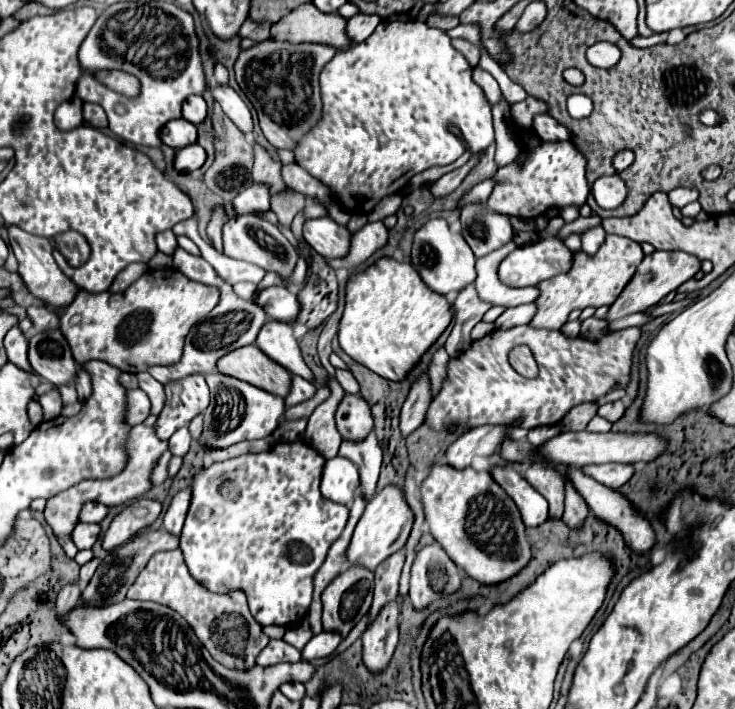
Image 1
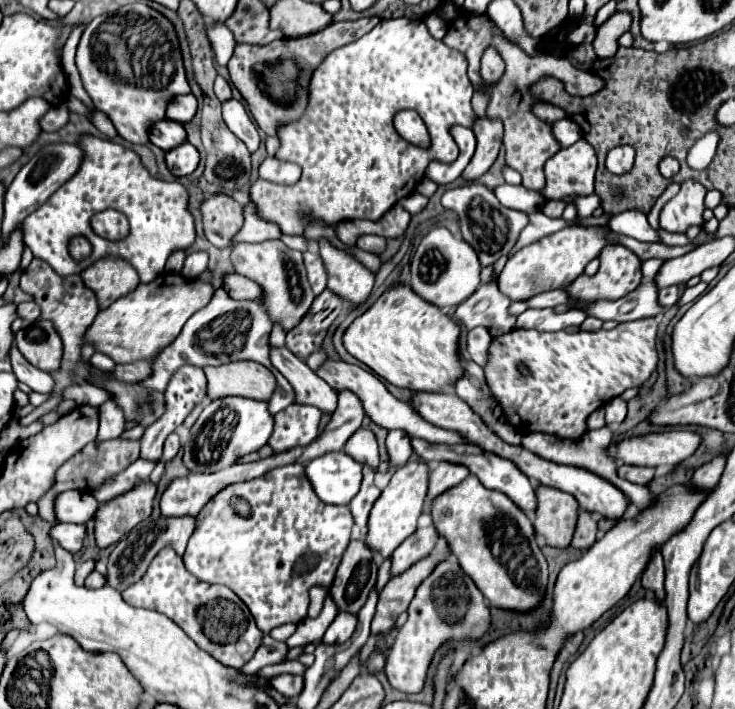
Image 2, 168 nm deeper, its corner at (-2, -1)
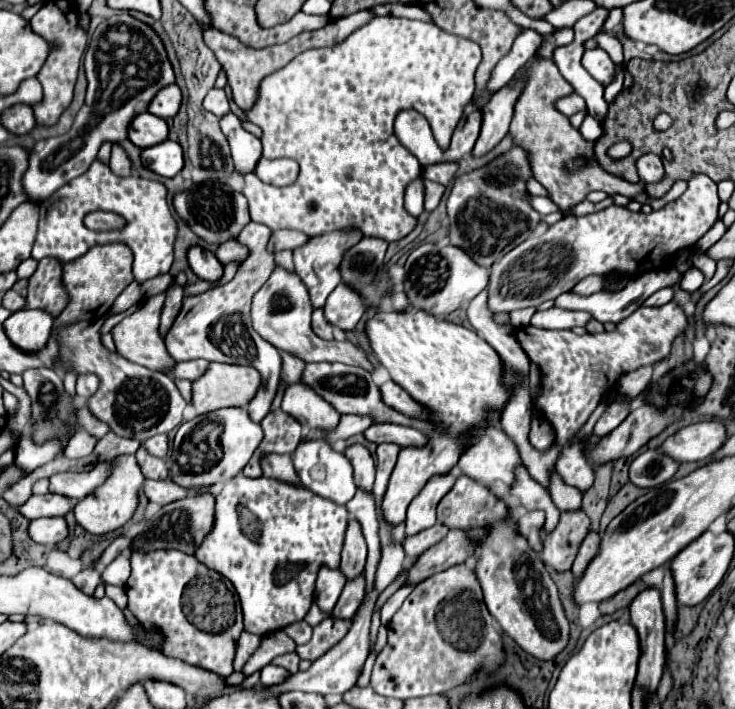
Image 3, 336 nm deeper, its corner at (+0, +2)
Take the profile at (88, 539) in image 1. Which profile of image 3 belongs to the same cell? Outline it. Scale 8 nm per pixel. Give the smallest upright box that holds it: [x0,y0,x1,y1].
[28,518,68,546]

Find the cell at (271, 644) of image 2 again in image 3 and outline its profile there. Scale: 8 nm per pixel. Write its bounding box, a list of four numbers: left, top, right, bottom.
[234,632,260,672]

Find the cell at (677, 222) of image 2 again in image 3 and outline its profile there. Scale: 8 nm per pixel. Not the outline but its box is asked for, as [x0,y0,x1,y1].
[488,174,718,312]

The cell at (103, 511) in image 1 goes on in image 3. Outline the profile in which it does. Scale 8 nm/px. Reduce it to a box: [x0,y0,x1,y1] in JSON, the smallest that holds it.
[20,494,76,520]

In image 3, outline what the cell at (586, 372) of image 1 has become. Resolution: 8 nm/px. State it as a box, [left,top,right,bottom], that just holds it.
[516,302,688,490]

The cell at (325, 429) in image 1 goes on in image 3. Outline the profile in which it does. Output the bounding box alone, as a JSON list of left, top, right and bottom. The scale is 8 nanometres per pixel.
[252,266,372,370]

